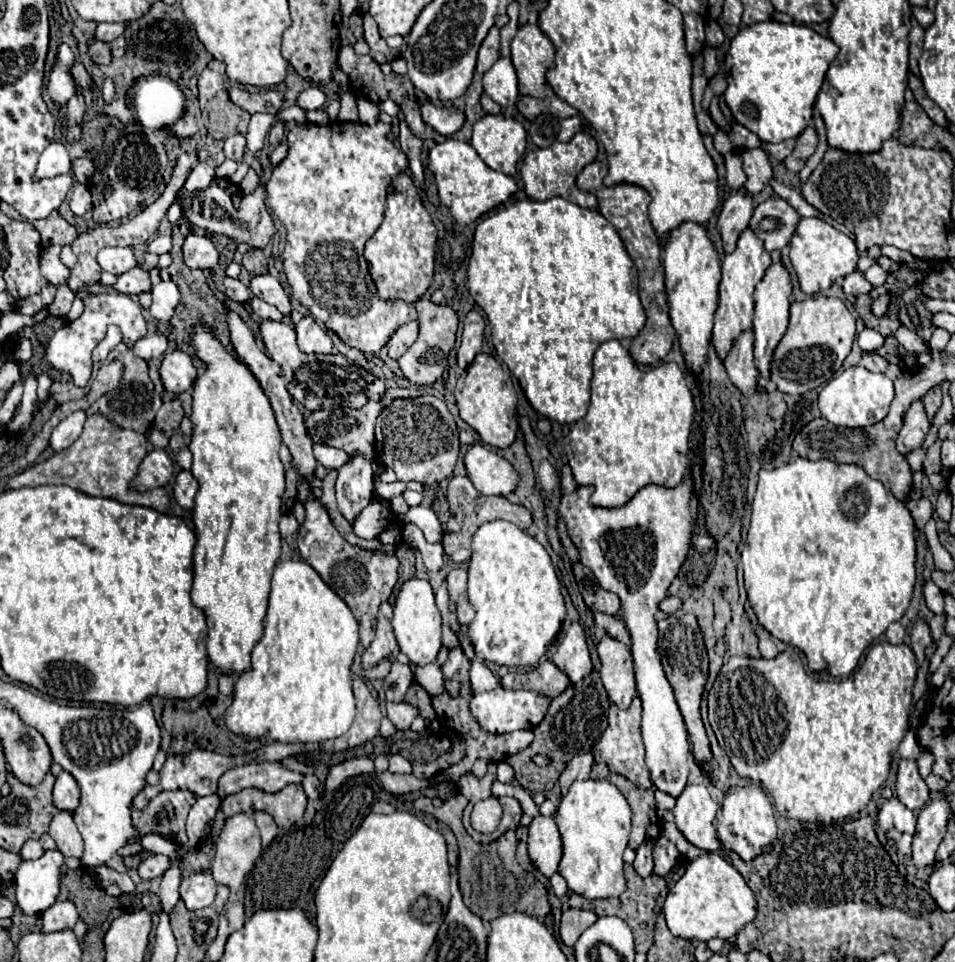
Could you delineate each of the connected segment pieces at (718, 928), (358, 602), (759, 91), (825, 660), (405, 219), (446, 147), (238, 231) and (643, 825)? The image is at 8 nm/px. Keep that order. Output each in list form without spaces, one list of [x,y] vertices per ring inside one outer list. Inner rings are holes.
[[[701,854],[689,864],[681,880],[669,890],[663,912],[673,936],[695,942],[705,942],[711,938],[729,940],[745,924],[755,920],[757,898],[733,864],[717,854]]]
[[[311,496],[305,500],[305,522],[299,526],[299,554],[301,560],[307,562],[319,576],[321,580],[325,580],[339,598],[345,600],[345,604],[351,608],[353,616],[359,622],[359,634],[361,634],[361,646],[357,652],[357,658],[351,666],[353,674],[365,680],[375,680],[375,678],[385,678],[389,674],[391,662],[383,660],[381,664],[377,664],[375,668],[361,668],[361,654],[363,650],[371,644],[373,640],[373,632],[375,632],[375,622],[377,622],[377,612],[381,602],[385,602],[391,592],[393,586],[397,584],[397,568],[399,568],[399,560],[395,554],[387,554],[381,550],[365,550],[359,546],[349,544],[347,540],[343,540],[339,536],[339,532],[333,528],[333,522],[329,520],[327,510],[323,508],[323,504],[319,502],[317,496]]]
[[[767,20],[741,28],[739,34],[731,40],[725,58],[725,64],[729,64],[729,74],[727,74],[727,90],[723,96],[735,122],[755,132],[763,142],[785,142],[789,138],[797,138],[811,122],[817,92],[837,52],[839,48],[837,44],[833,44],[833,40],[819,36],[815,30],[807,26]]]
[[[797,458],[795,462],[785,464],[781,468],[775,468],[769,472],[767,470],[759,472],[757,494],[753,500],[751,526],[747,532],[745,547],[741,552],[741,562],[743,562],[747,598],[751,602],[753,612],[757,614],[759,624],[771,636],[779,638],[781,642],[785,642],[789,646],[797,646],[805,654],[807,666],[811,672],[827,670],[831,676],[843,678],[855,670],[865,648],[875,638],[879,638],[891,622],[897,622],[905,614],[905,610],[911,602],[913,584],[915,584],[915,524],[913,524],[913,518],[911,518],[909,510],[905,508],[905,504],[899,502],[879,480],[873,480],[871,476],[867,476],[863,468],[859,468],[855,464],[837,464],[831,460],[811,462],[805,458]]]
[[[401,174],[393,182],[393,192],[387,196],[387,210],[381,226],[365,244],[365,260],[369,264],[369,274],[375,282],[375,288],[381,300],[405,300],[407,304],[413,304],[431,288],[435,272],[435,242],[437,242],[437,230],[433,226],[433,220],[425,210],[425,206],[421,204],[421,198],[411,178]]]
[[[447,138],[445,142],[433,146],[431,152],[429,152],[429,168],[435,174],[435,182],[437,182],[437,188],[439,188],[441,202],[449,208],[449,212],[453,208],[451,214],[453,214],[455,222],[463,224],[463,226],[473,224],[485,212],[507,202],[517,190],[515,180],[511,176],[503,174],[503,172],[491,170],[479,158],[479,154],[475,152],[475,148],[469,142]]]
[[[271,168],[263,170],[263,184],[241,200],[237,210],[237,222],[229,222],[229,238],[245,242],[249,248],[263,248],[277,232],[271,214],[265,206],[265,180],[271,176]]]
[[[593,764],[591,778],[593,780],[609,780],[611,784],[615,784],[621,790],[621,794],[629,802],[629,806],[633,810],[633,828],[631,828],[629,848],[637,850],[645,842],[645,838],[647,838],[647,828],[651,826],[651,820],[657,820],[655,818],[653,790],[641,790],[641,788],[637,788],[627,778],[609,772],[609,768],[605,764]]]

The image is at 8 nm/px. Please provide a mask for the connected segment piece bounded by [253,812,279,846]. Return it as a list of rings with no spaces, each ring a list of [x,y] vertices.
[[[253,812],[253,818],[255,818],[255,822],[257,822],[259,830],[261,830],[263,846],[267,846],[267,844],[277,836],[279,826],[277,826],[275,820],[273,820],[269,814],[265,814],[265,812]]]

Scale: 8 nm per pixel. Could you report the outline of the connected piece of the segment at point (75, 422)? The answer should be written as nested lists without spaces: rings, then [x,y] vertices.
[[[81,410],[59,422],[59,426],[53,430],[49,438],[49,446],[53,448],[53,452],[63,452],[65,448],[69,448],[79,438],[83,430],[83,422],[85,422],[85,412]]]

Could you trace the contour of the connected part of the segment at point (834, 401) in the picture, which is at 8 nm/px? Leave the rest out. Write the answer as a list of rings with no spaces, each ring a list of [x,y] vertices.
[[[853,366],[836,376],[819,392],[821,416],[827,418],[833,426],[863,428],[863,426],[873,426],[887,416],[889,404],[893,400],[893,382],[885,374],[873,374],[863,366]]]

